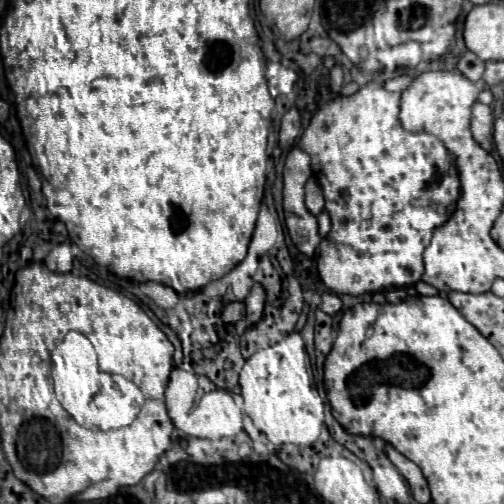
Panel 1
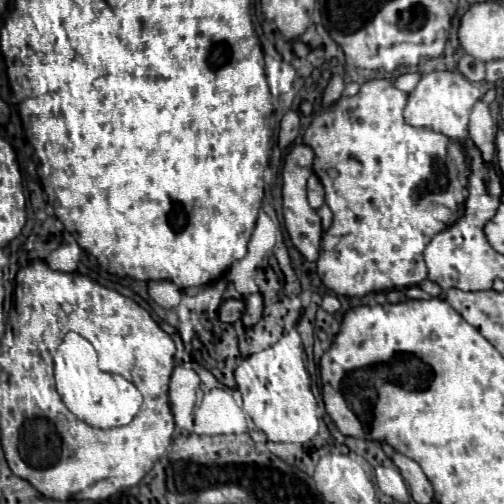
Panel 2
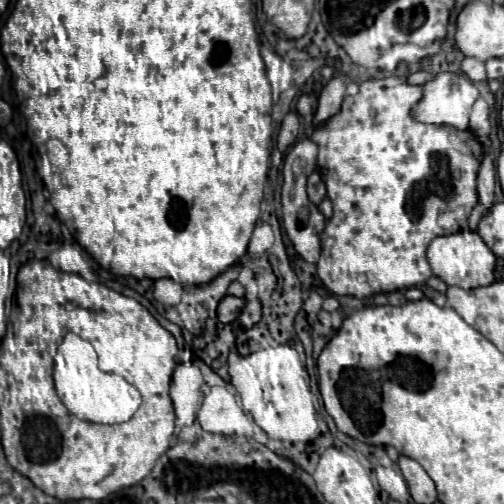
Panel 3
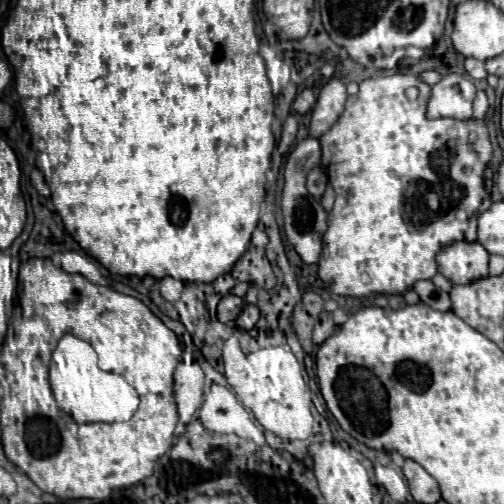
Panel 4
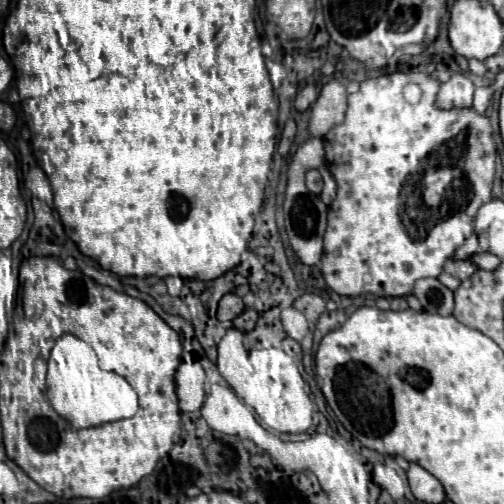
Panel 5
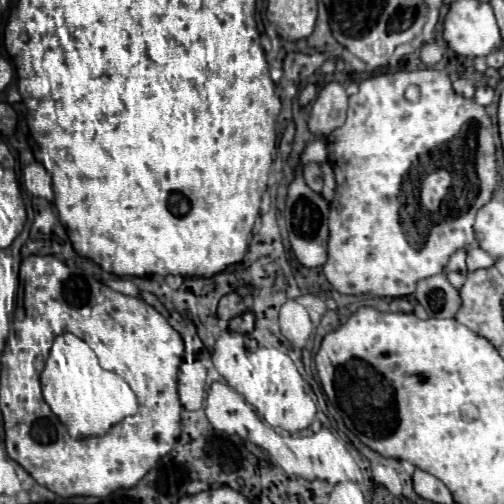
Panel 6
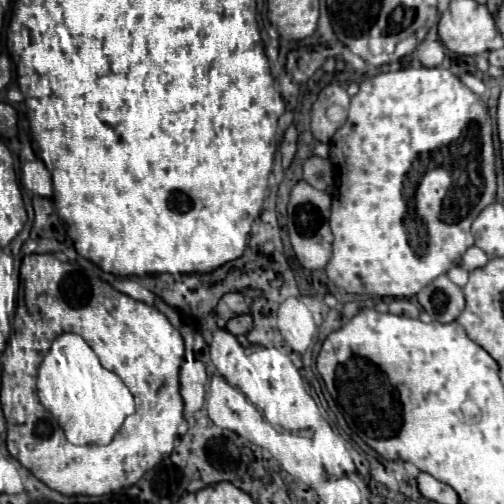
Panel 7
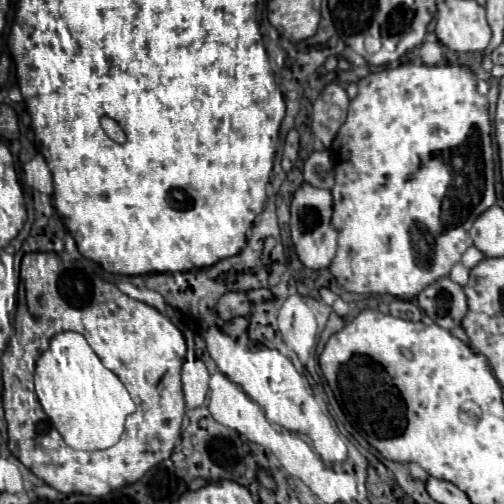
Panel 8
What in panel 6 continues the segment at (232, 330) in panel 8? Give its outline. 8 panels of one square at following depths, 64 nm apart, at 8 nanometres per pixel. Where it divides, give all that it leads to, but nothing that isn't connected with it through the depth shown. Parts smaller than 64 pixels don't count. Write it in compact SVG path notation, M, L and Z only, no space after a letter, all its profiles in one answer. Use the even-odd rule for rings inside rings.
M246 310L244 314L230 320L230 330L240 332L240 334L250 334L254 330L254 320L256 320L256 316Z

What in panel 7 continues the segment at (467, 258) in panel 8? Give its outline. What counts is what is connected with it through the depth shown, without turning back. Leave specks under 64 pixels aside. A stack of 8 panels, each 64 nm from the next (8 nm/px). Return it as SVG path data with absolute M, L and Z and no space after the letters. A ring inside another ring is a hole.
M472 246L472 248L468 248L466 252L464 252L464 256L462 256L462 266L466 268L466 270L476 270L476 268L482 268L484 264L488 264L488 256L480 250L480 248L476 248L476 246Z

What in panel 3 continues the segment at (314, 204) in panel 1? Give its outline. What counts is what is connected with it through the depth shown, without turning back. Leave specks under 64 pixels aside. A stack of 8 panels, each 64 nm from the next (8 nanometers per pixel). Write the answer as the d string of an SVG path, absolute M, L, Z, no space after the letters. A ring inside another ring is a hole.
M312 172L308 176L308 198L314 202L314 204L320 204L324 198L326 198L326 186L320 178L318 172Z

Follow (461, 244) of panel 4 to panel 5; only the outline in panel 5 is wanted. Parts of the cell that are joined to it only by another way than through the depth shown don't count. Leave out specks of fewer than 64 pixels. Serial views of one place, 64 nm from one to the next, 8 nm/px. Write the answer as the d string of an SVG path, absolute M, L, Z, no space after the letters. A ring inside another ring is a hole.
M450 256L446 260L446 264L444 264L444 272L454 276L454 278L458 278L460 282L468 280L468 276L472 276L476 270L478 270L478 266L474 264L474 260L470 256L464 258L464 260L456 260L454 256Z

